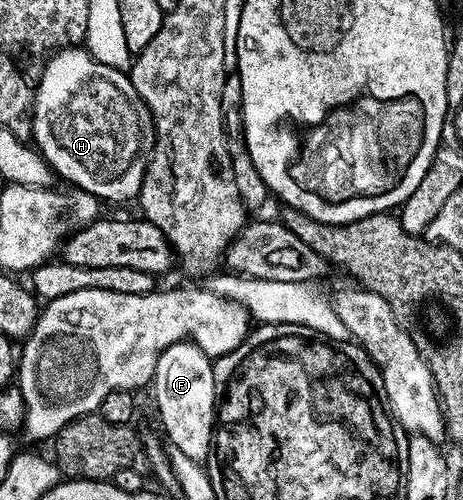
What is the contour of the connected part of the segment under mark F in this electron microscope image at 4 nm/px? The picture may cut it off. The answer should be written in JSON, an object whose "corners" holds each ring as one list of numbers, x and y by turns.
{"corners":[[190,340,174,343,158,357,153,380,155,407,159,410,159,423,170,441,185,456,202,464,211,454,217,406,214,395,214,377,217,374,213,361]]}

